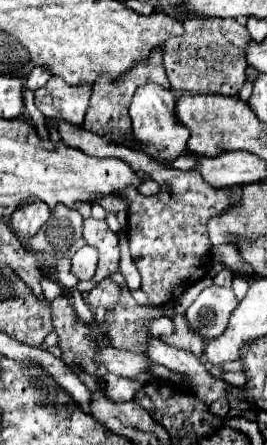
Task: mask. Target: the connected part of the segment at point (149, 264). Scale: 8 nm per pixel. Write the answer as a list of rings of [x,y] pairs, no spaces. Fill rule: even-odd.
[[[56,123],[60,139],[72,147],[94,157],[118,157],[126,161],[134,171],[142,171],[162,185],[160,193],[154,197],[144,197],[136,187],[128,187],[120,195],[128,203],[128,243],[130,255],[142,277],[142,291],[148,295],[150,305],[166,305],[178,293],[186,291],[192,283],[202,279],[210,269],[212,245],[208,239],[206,223],[212,217],[222,215],[230,207],[240,205],[240,185],[232,187],[212,187],[196,171],[178,171],[172,167],[156,167],[148,155],[134,151],[124,145],[116,145],[106,137],[90,133],[82,127],[72,127],[70,123]]]

